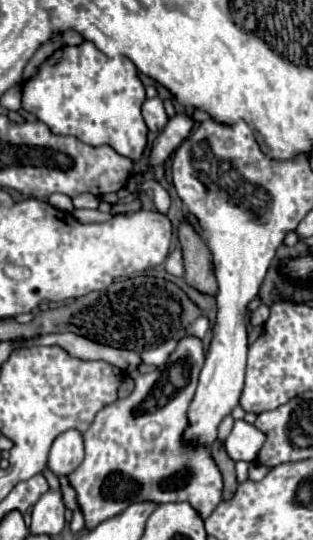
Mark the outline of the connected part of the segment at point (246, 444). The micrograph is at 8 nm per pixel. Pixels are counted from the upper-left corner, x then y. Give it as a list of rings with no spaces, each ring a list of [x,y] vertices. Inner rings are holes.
[[[235,421],[231,435],[225,439],[225,449],[233,461],[255,461],[263,443],[265,443],[263,431],[259,431],[255,425],[247,421]]]

